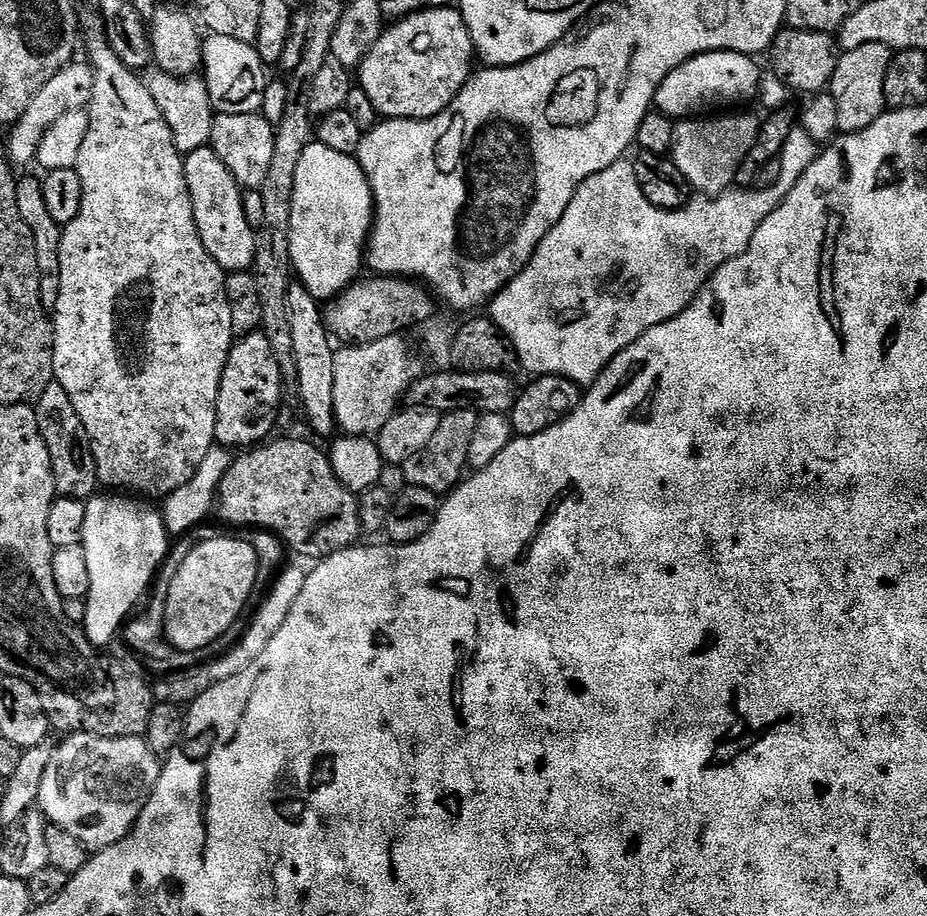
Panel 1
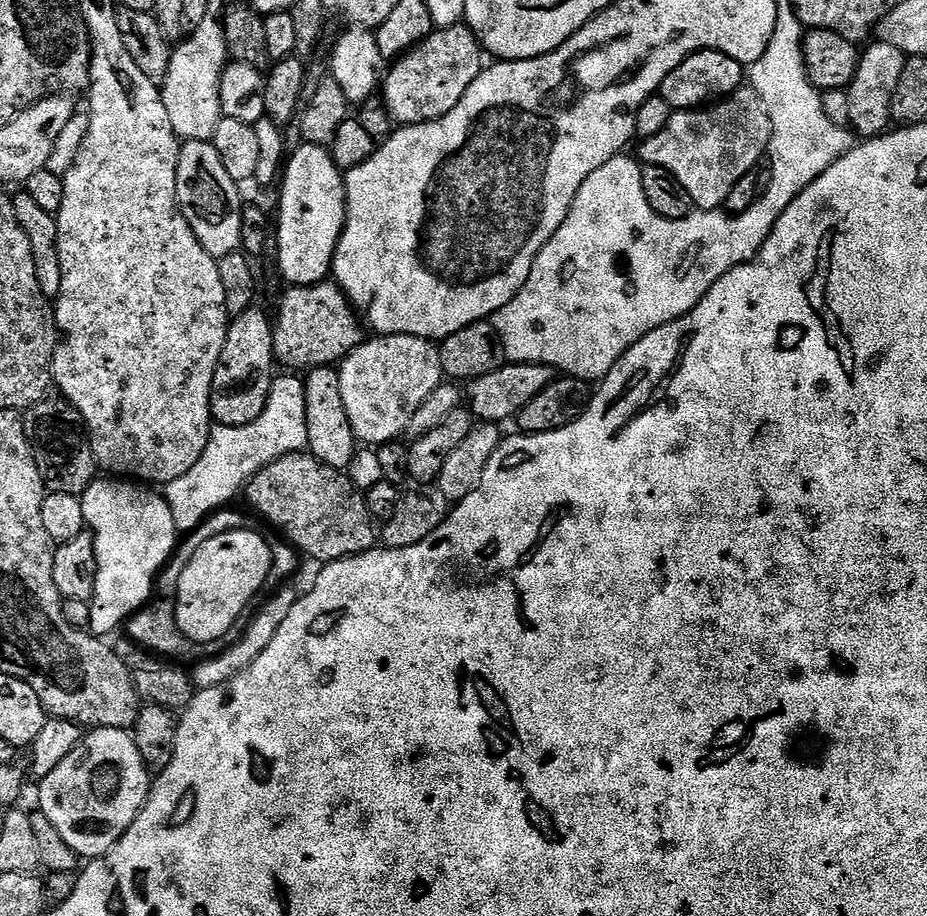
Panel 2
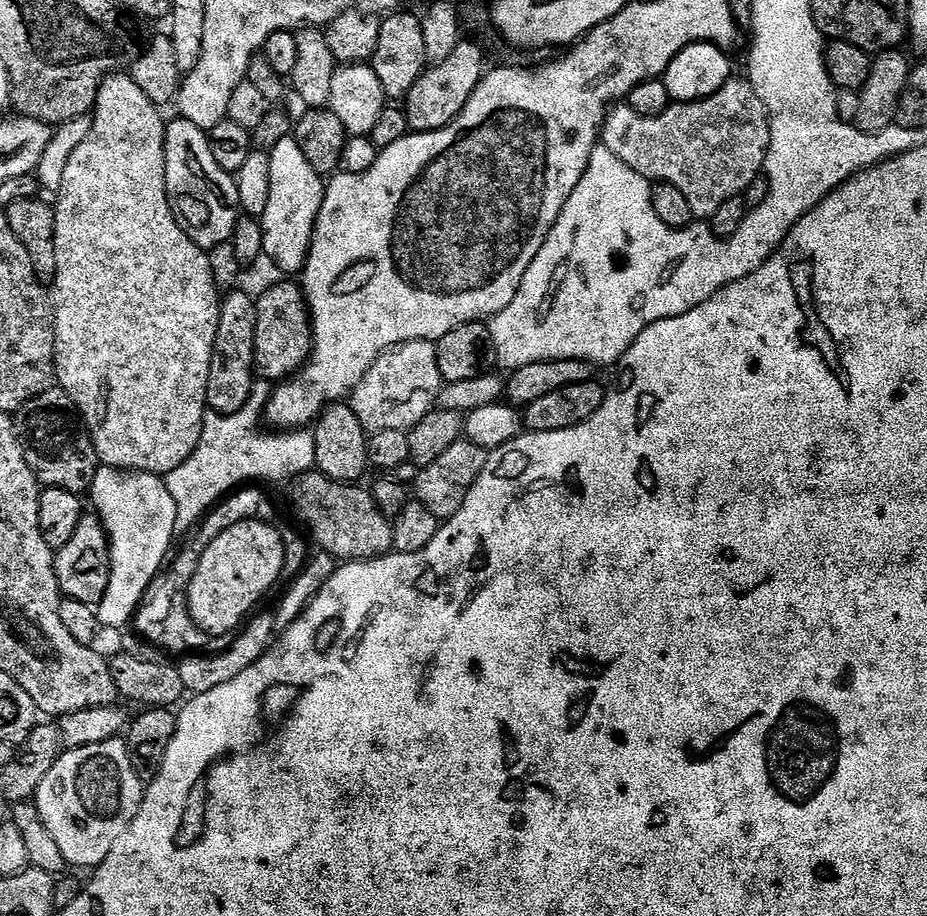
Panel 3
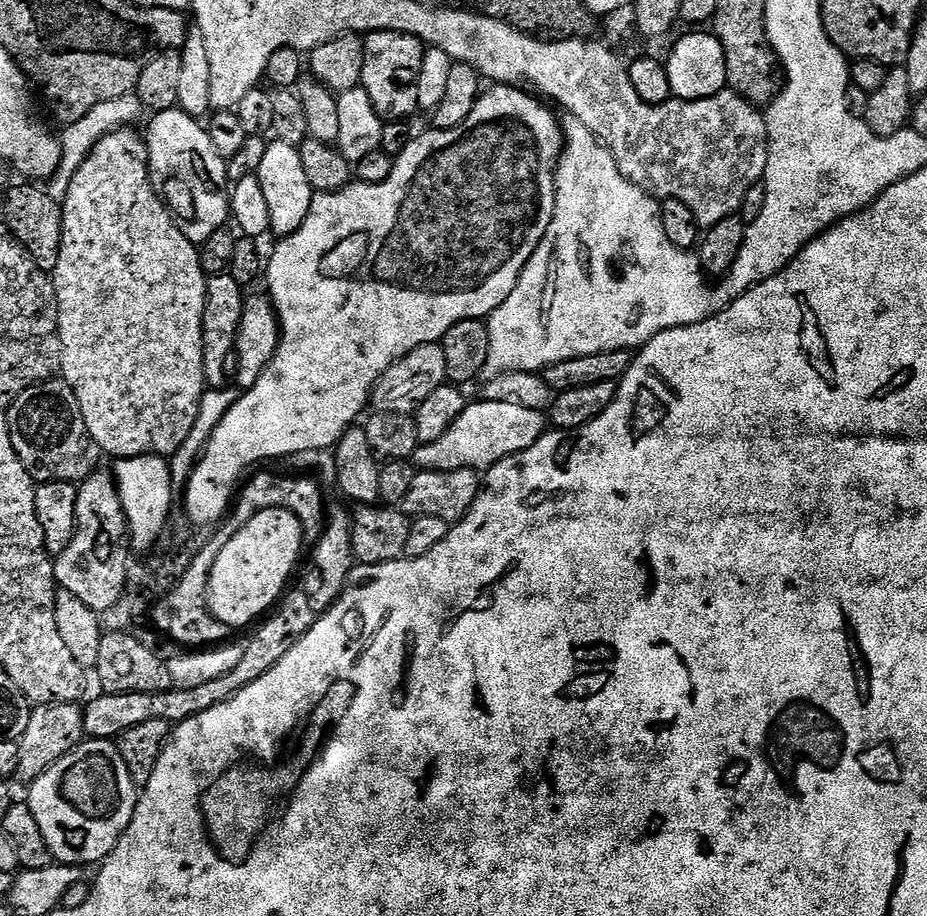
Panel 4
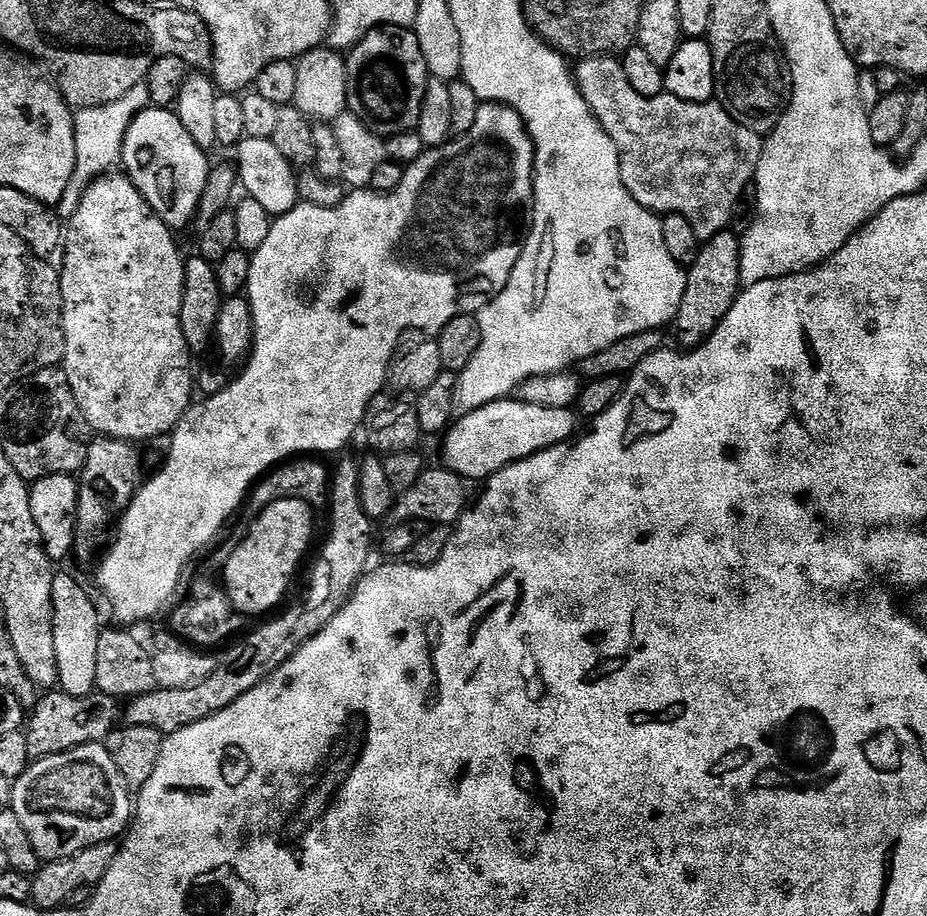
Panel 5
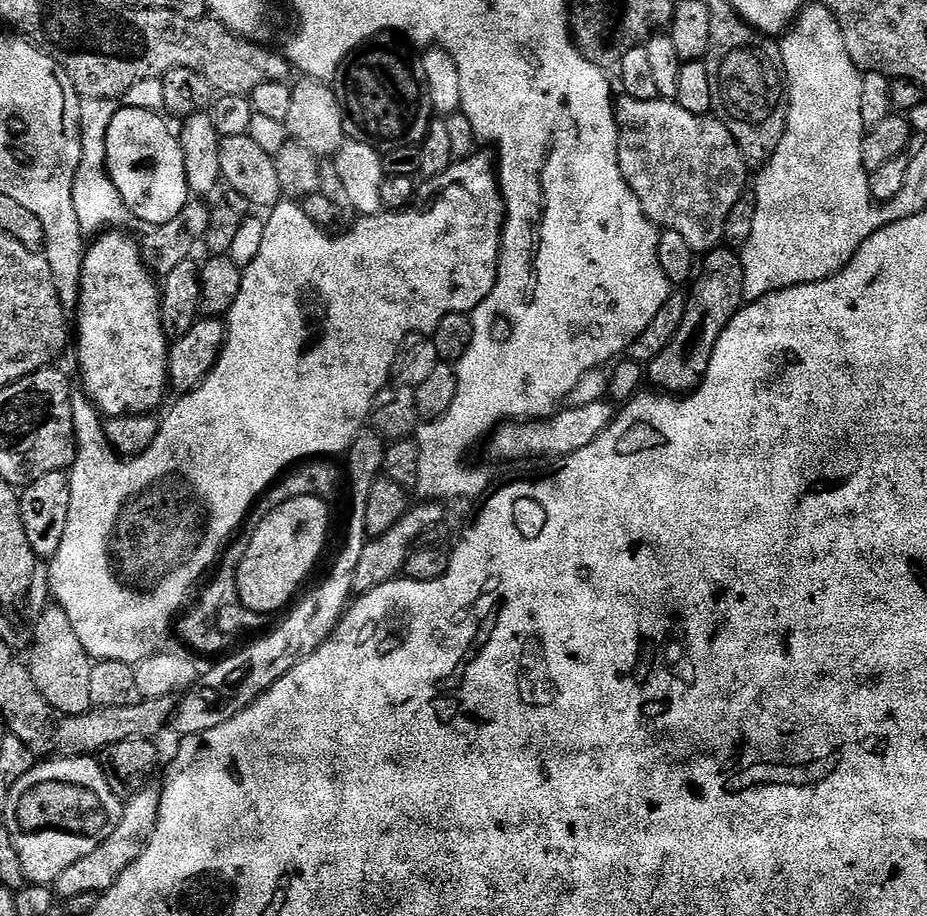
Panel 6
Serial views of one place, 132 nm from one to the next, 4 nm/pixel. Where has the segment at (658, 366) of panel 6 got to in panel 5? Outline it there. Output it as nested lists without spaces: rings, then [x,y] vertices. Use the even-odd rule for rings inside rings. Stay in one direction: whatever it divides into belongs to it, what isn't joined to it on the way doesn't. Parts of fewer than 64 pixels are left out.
[[[725,230],[703,241],[698,258],[687,269],[686,290],[682,294],[680,313],[676,315],[674,329],[680,339],[679,347],[691,350],[704,343],[716,327],[730,314],[736,297],[742,291],[740,283],[740,242],[741,237],[731,230]]]

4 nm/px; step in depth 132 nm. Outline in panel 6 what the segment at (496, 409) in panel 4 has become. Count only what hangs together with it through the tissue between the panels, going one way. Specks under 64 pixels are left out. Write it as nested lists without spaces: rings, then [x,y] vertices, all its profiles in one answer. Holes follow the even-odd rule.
[[[607,399],[586,402],[586,406],[564,406],[555,414],[542,420],[505,422],[491,433],[492,452],[500,460],[524,460],[527,456],[560,456],[567,458],[573,452],[590,446],[602,430],[612,425],[614,408]]]

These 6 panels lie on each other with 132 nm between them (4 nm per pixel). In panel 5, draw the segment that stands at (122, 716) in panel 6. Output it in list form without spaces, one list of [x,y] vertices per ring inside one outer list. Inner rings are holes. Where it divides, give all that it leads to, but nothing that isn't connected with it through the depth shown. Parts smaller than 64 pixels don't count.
[[[59,690],[49,691],[36,704],[36,709],[31,709],[30,715],[26,720],[26,735],[28,738],[28,745],[30,746],[30,754],[33,761],[45,760],[47,756],[57,756],[63,752],[74,750],[83,744],[98,744],[107,741],[109,734],[112,733],[113,728],[117,727],[119,718],[122,716],[122,708],[118,705],[117,697],[100,695],[90,696],[67,696],[65,692]]]

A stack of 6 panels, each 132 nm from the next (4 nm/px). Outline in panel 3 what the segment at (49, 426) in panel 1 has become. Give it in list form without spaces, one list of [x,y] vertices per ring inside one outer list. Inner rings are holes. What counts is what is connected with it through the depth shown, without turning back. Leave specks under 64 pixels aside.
[[[53,386],[20,409],[18,413],[18,435],[24,446],[26,462],[32,467],[32,473],[36,475],[36,479],[44,488],[61,488],[77,494],[87,493],[91,489],[96,472],[102,465],[96,453],[92,436],[88,432],[88,426],[84,422],[84,417],[76,408],[70,394],[66,394],[63,388]]]

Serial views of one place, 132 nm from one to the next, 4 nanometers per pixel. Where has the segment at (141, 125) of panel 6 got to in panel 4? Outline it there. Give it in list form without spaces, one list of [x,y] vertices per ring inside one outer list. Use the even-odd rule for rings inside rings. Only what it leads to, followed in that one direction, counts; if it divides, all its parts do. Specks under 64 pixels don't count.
[[[179,107],[155,113],[151,119],[148,136],[146,132],[146,147],[152,189],[164,201],[185,238],[202,246],[210,234],[225,227],[230,220],[225,157],[214,150],[207,127],[197,117],[181,112]]]

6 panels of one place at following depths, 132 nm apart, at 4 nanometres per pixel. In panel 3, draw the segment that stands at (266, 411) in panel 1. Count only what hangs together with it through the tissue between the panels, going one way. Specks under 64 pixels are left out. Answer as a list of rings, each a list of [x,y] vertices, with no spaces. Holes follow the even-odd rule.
[[[232,290],[220,305],[220,325],[210,366],[207,407],[220,415],[238,414],[247,406],[256,366],[256,302],[241,290]]]

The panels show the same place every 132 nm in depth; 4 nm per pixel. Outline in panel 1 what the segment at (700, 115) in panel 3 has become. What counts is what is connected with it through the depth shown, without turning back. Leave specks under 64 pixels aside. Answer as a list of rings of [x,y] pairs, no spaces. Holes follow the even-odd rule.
[[[744,110],[737,112],[740,112],[737,116],[716,114],[713,120],[689,118],[675,125],[670,158],[701,197],[711,198],[729,191],[736,184],[736,175],[746,162],[746,154],[750,154],[754,142],[758,142],[761,121],[747,116]]]

